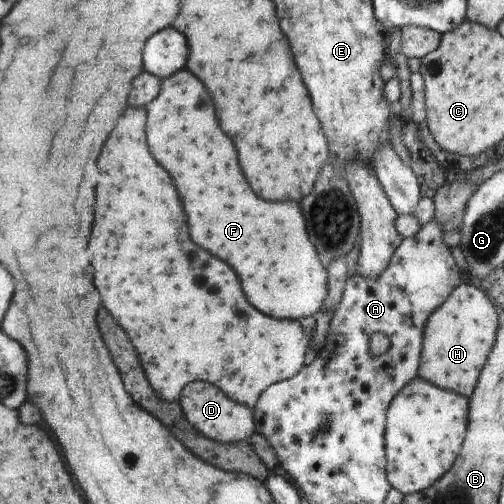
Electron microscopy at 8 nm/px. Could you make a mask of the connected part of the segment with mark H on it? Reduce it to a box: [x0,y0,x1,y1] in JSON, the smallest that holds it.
[418,282,499,399]

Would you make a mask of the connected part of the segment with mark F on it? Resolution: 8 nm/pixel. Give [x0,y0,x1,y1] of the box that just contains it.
[148,68,328,320]

